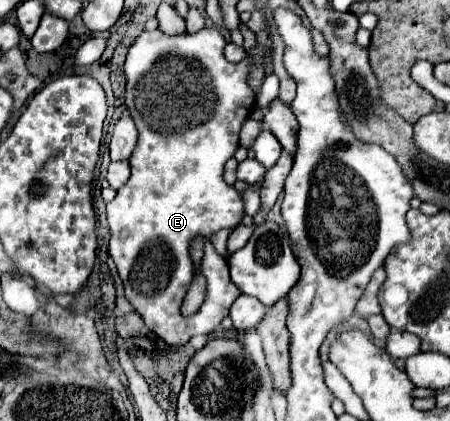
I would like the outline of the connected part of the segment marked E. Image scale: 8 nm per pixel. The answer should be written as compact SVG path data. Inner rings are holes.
M201 28L191 36L165 36L159 30L153 30L141 32L141 36L129 48L125 60L125 102L137 126L139 140L133 156L129 158L131 178L107 204L107 222L111 228L109 254L123 280L125 296L131 306L143 316L147 328L151 328L151 332L171 346L187 344L199 334L213 334L229 314L231 304L241 294L229 278L227 260L215 252L209 238L223 228L235 228L243 216L239 192L223 182L223 166L239 146L239 130L255 106L255 96L247 86L247 58L239 64L231 64L225 60L223 48L225 38L217 28ZM197 236L205 238L205 254L199 272L207 278L207 296L199 312L183 316L181 302L197 272L189 256L191 242Z

